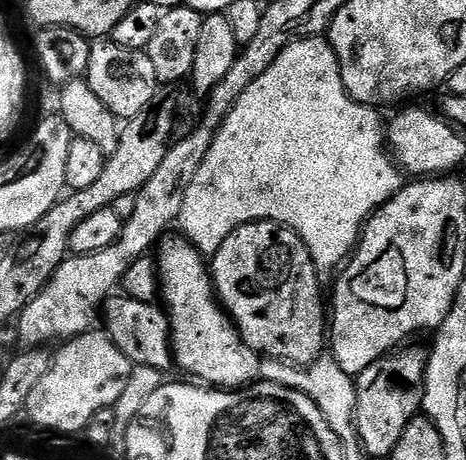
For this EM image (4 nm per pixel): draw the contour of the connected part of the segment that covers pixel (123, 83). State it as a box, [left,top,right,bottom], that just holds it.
[84,41,160,121]

